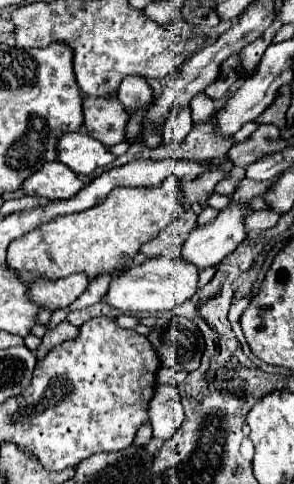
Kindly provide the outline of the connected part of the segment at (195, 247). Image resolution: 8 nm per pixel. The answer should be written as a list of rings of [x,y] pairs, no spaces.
[[[229,202],[223,210],[219,210],[219,216],[205,224],[205,226],[197,226],[195,230],[191,230],[189,238],[185,240],[181,258],[195,264],[199,270],[207,268],[207,266],[217,266],[221,260],[225,260],[229,254],[235,252],[235,248],[247,238],[247,228],[245,228],[245,218],[251,214],[253,210],[249,208],[247,202]]]

